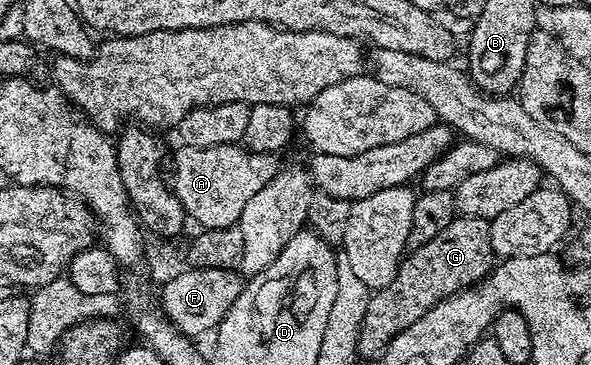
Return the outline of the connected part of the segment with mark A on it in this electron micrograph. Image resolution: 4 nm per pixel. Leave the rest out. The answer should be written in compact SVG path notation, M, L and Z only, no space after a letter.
M183 144L175 152L175 157L169 160L169 183L175 197L187 211L192 221L196 220L200 229L234 228L241 218L241 210L245 210L245 202L265 186L275 176L277 171L276 157L269 152L248 152L239 144L226 144L225 146L209 146L198 148Z

